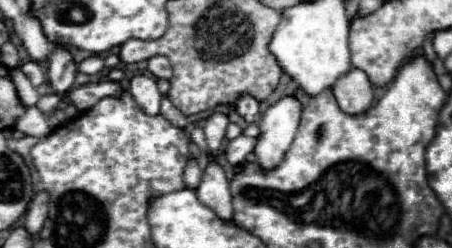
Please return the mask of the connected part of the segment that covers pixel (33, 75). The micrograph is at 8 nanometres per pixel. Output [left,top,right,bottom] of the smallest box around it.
[19,61,47,87]

